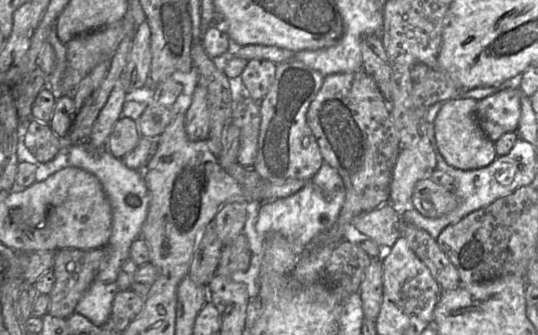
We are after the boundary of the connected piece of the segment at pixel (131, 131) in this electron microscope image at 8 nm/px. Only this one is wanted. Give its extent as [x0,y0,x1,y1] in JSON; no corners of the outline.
[105,115,141,159]

